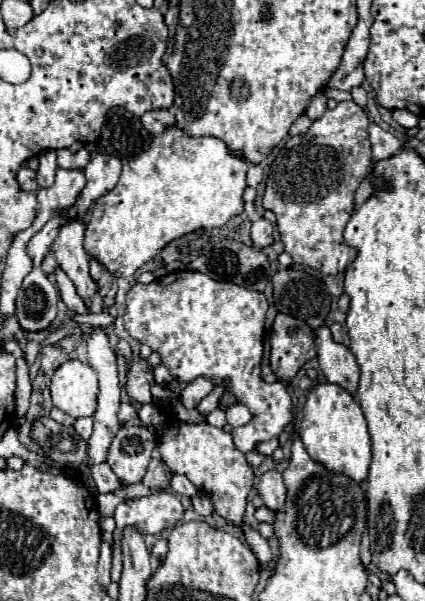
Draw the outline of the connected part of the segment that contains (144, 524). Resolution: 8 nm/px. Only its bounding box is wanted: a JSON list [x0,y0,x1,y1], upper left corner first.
[111,491,183,581]

